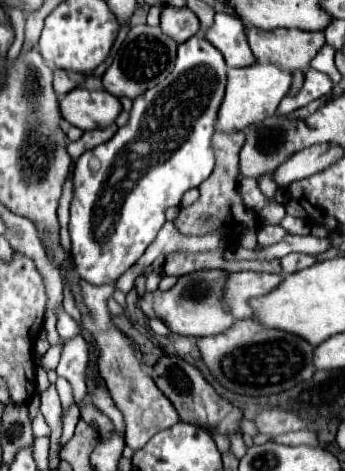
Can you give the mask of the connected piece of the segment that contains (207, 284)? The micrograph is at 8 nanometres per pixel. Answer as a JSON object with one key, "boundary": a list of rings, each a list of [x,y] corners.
{"boundary":[[[197,270],[193,274],[179,276],[177,284],[167,292],[155,290],[151,294],[145,294],[139,300],[139,306],[147,316],[161,318],[165,326],[175,334],[195,336],[195,338],[221,334],[227,330],[227,326],[235,322],[233,314],[225,306],[227,278],[229,278],[227,270]]]}

